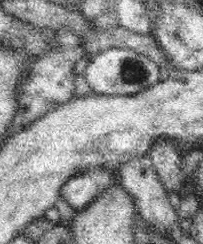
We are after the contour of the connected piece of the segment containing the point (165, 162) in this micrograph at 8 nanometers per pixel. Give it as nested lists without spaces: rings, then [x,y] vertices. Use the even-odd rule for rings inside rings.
[[[162,136],[150,148],[147,156],[151,159],[154,169],[160,178],[163,188],[168,192],[180,192],[185,187],[186,180],[181,171],[181,157],[177,146],[171,140]]]

